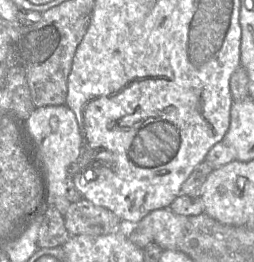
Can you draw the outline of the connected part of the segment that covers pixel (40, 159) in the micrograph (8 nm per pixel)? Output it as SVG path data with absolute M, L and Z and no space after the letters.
M65 105L35 108L25 123L26 133L38 169L44 173L49 192L49 205L53 205L64 216L71 202L67 198L67 173L77 160L83 146L76 117Z

